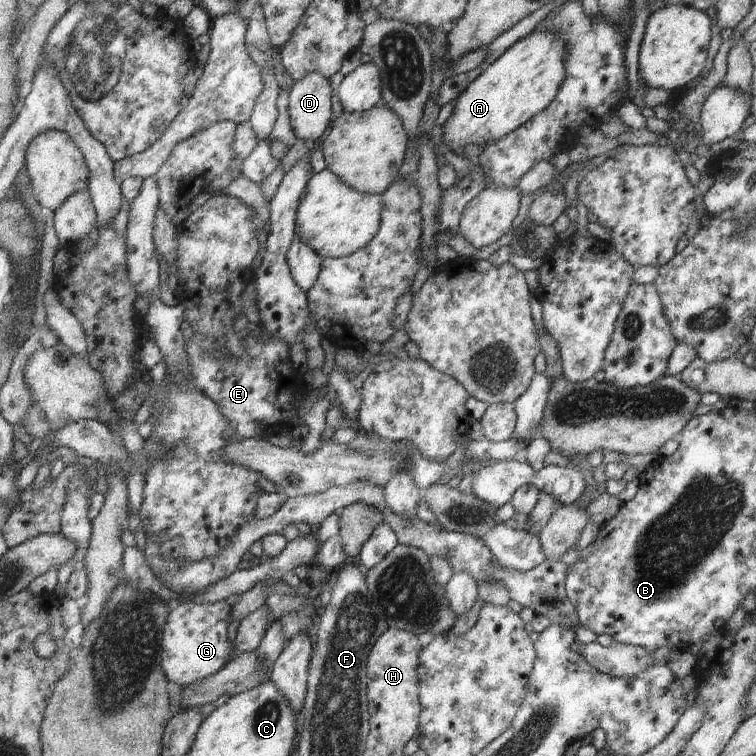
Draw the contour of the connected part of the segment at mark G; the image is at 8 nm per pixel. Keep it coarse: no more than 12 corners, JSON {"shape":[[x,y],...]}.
{"shape":[[219,605],[172,607],[161,665],[185,687],[218,672],[234,649]]}

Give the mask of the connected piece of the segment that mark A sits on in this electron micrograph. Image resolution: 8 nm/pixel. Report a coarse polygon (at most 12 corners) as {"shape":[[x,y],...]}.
{"shape":[[532,32],[456,99],[442,140],[484,149],[542,112],[564,42]]}

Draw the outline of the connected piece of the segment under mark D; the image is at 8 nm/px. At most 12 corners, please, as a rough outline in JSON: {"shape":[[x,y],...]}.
{"shape":[[307,74],[289,90],[297,138],[316,142],[330,126],[329,79]]}

